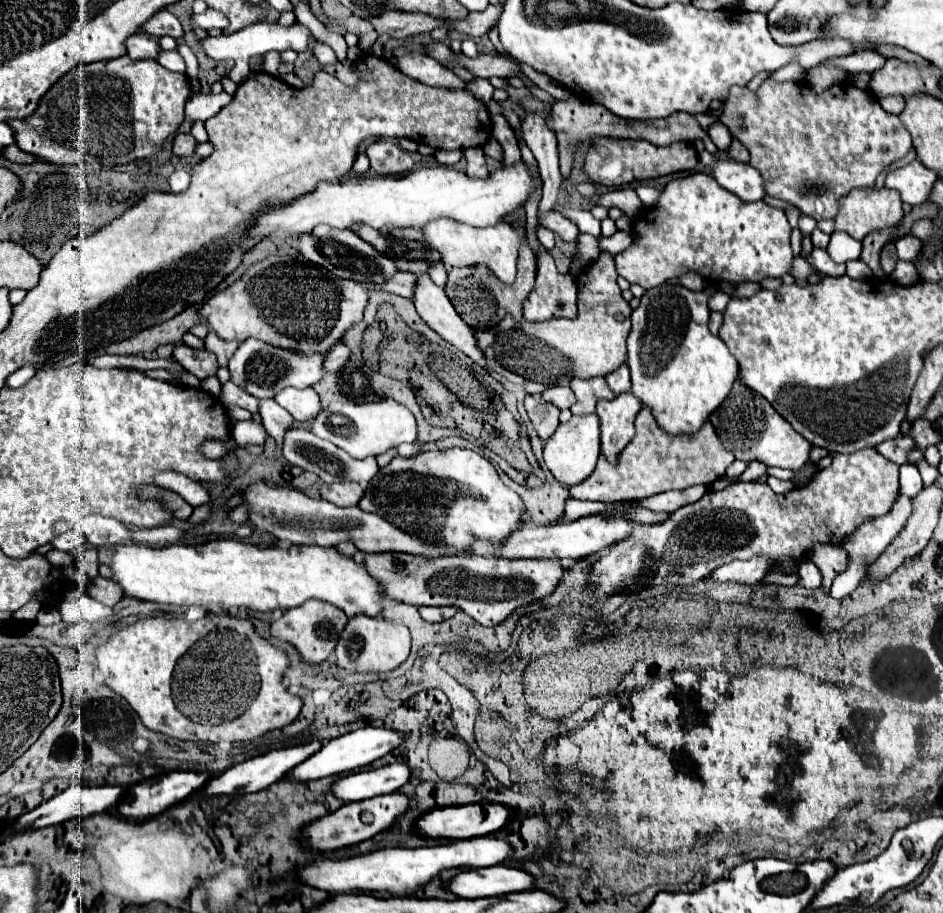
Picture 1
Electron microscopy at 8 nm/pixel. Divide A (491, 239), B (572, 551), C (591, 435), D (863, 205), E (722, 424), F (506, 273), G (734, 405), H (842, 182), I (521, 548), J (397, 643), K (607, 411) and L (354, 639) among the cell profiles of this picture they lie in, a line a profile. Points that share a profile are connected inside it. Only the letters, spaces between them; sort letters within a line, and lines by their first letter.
A F
B I
C
D
E G
H
J L
K

